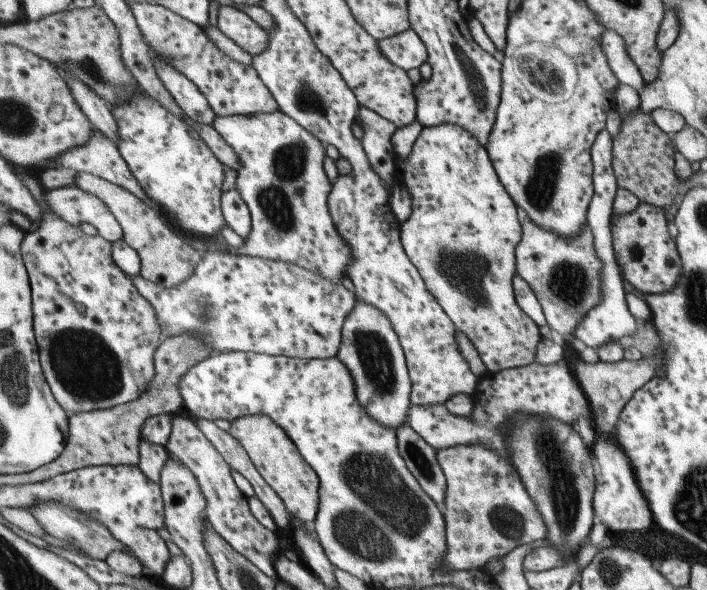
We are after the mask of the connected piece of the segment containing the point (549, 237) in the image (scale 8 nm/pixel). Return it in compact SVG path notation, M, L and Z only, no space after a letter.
M519 210L519 221L522 225L522 240L516 248L517 275L534 290L546 313L549 327L564 336L567 352L573 354L570 341L574 338L574 331L602 297L600 272L604 265L597 257L589 222L588 228L579 237L561 239L552 231L537 227L523 210Z

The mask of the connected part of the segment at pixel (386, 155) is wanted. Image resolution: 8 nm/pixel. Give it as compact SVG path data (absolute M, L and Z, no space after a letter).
M361 107L359 124L363 124L364 132L363 147L367 157L370 158L374 172L386 183L386 188L391 191L393 186L393 173L396 171L394 145L392 137L398 130L393 122L387 121L383 116L373 110Z

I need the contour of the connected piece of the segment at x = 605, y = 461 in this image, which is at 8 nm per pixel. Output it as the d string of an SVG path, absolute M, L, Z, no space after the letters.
M615 441L596 443L593 446L594 468L597 470L597 484L594 497L594 508L597 521L602 521L608 533L619 532L643 532L649 530L654 523L654 517L649 510L649 504L639 489L638 482L634 476L634 469L622 450Z

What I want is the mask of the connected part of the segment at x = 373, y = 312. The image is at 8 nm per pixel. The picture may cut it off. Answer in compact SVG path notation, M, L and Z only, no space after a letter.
M362 301L358 302L358 306L354 309L354 312L347 318L346 324L342 329L342 344L338 353L338 358L347 366L347 369L351 372L351 377L355 382L356 387L356 396L358 397L358 402L366 409L367 415L369 417L373 416L374 420L381 424L383 427L387 429L399 429L408 423L408 417L410 409L412 408L411 394L412 394L412 381L410 380L410 371L408 368L408 363L406 362L406 354L404 353L404 349L401 347L399 343L398 335L396 331L393 329L392 323L390 319L383 313L380 312L376 307L372 305L363 303Z

